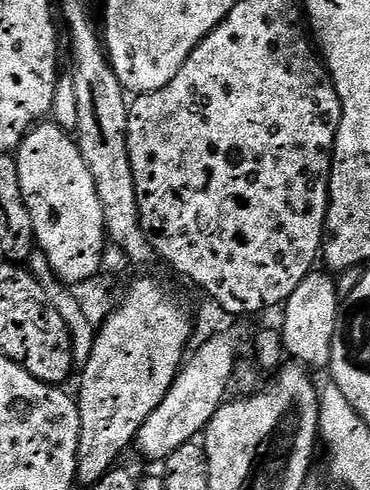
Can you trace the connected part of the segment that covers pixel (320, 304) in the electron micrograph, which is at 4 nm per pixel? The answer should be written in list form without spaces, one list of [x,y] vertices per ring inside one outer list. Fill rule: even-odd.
[[[313,272],[298,284],[294,295],[285,302],[284,326],[282,325],[284,349],[289,359],[305,368],[327,367],[332,360],[332,345],[340,320],[342,303],[336,295],[336,278],[331,273]],[[292,357],[292,358],[291,358]]]

